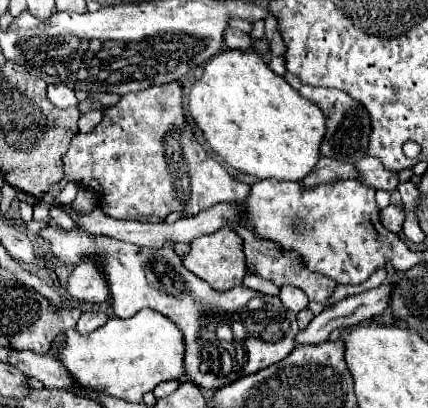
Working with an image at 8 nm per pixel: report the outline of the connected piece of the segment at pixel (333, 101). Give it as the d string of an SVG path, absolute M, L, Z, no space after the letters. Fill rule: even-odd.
M301 86L299 90L301 96L309 98L311 102L315 102L323 114L327 116L327 134L323 138L323 146L321 146L321 154L341 160L341 162L359 162L365 154L367 154L367 146L369 146L369 134L371 134L371 126L369 126L369 112L365 110L365 106L361 106L361 102L353 100L349 94L339 92L335 88L313 88L313 86Z

